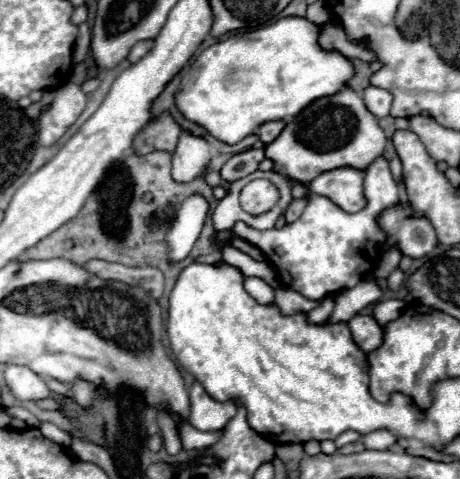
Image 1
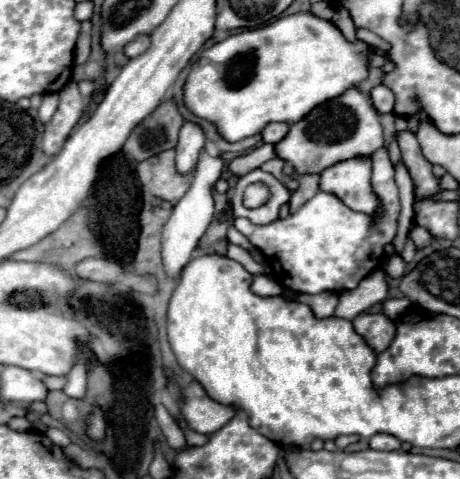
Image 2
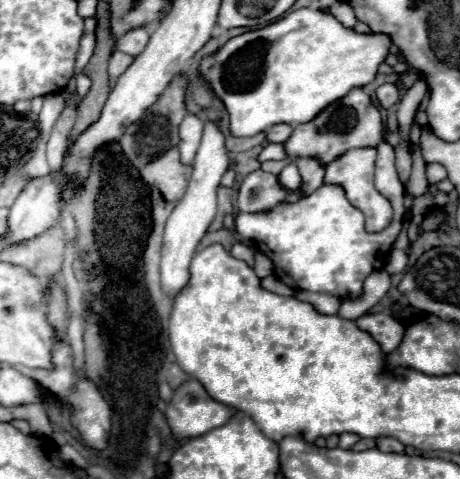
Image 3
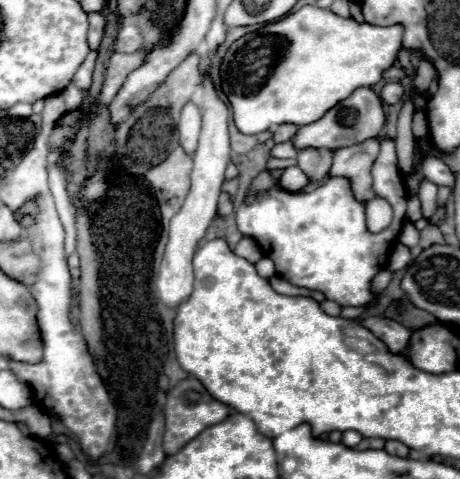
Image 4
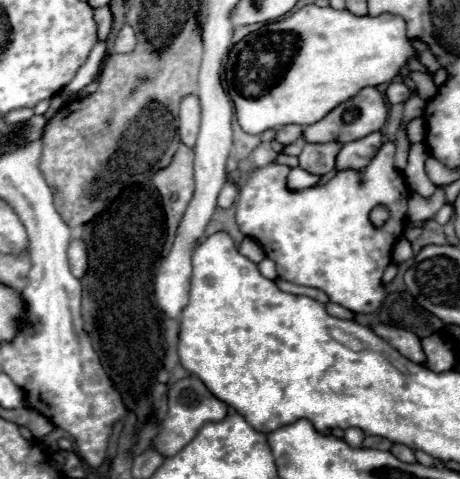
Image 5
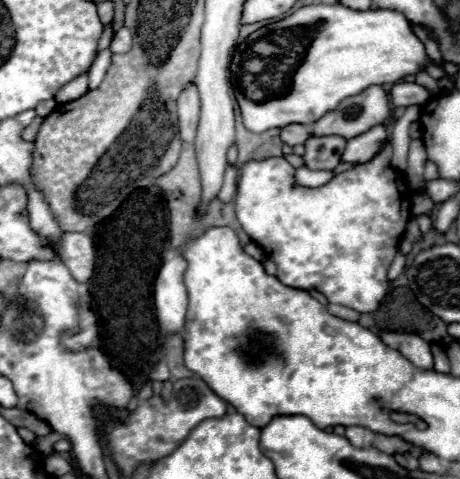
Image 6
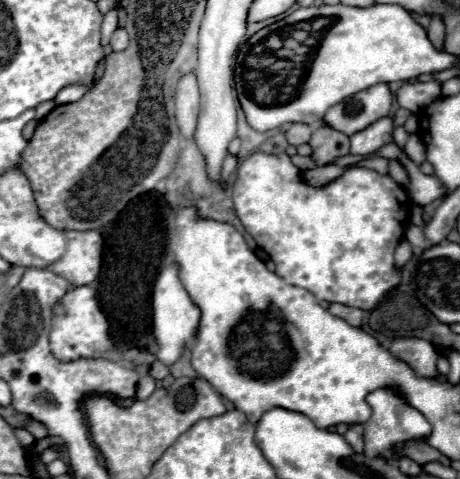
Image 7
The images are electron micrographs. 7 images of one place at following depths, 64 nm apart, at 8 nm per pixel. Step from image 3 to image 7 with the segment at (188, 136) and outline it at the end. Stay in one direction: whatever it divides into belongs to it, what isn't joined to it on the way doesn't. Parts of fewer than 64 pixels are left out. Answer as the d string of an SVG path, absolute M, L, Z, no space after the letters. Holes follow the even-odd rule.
M194 72L180 76L174 98L176 98L176 120L180 126L180 132L186 138L192 138L196 130L196 118L198 118L198 106L200 106L200 94L198 94Z

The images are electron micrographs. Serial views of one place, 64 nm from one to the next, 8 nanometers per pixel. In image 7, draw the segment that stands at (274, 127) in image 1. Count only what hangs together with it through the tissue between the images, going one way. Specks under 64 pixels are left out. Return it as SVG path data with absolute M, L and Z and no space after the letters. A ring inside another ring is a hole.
M292 124L288 130L286 130L286 138L292 146L300 146L304 142L308 142L312 136L312 128L308 124Z

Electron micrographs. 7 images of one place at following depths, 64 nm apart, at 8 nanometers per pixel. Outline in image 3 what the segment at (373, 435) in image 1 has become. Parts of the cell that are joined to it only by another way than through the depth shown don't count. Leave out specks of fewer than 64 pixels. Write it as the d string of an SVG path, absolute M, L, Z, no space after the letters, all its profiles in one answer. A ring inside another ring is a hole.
M378 438L378 448L382 452L398 452L398 454L402 454L406 446L396 438Z

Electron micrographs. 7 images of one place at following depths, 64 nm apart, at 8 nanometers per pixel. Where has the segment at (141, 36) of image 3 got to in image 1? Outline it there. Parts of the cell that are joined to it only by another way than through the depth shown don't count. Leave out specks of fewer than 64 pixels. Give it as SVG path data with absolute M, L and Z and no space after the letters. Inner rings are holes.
M142 40L140 44L134 44L132 46L132 52L128 54L128 60L134 64L134 62L138 62L142 56L146 56L148 52L150 52L150 48L154 46L154 40Z

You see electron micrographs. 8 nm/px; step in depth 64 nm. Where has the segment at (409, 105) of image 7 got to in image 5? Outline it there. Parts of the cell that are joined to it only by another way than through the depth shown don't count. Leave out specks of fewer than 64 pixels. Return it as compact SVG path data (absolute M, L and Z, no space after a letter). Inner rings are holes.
M390 82L386 90L386 98L390 104L402 104L412 96L412 90L404 82Z

